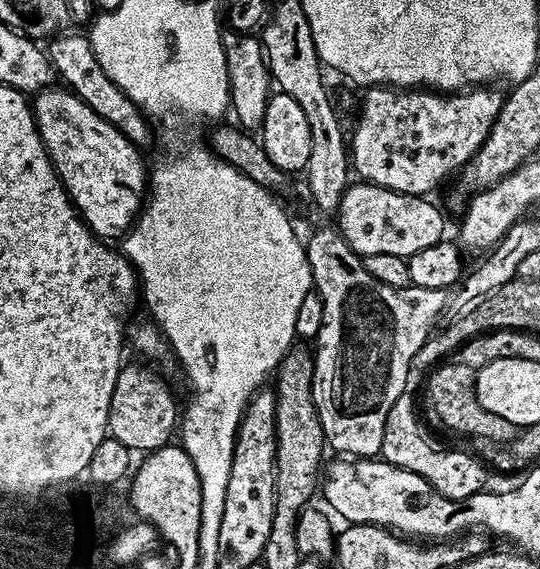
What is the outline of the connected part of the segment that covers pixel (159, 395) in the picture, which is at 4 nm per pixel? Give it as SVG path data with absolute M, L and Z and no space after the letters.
M123 364L118 372L116 387L112 391L112 403L106 424L109 436L132 451L153 451L171 444L180 425L180 405L174 402L174 393L158 373L142 365Z

